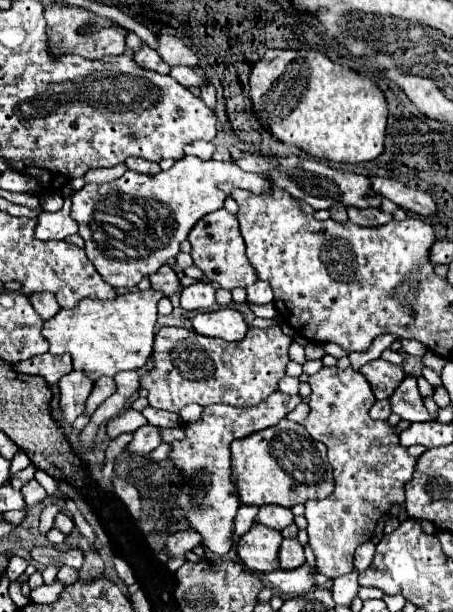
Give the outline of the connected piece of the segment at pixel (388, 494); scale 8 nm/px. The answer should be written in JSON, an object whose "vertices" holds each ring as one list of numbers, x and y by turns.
{"vertices":[[324,366,318,374,310,376,310,414,304,422,310,436,328,448,328,460,334,470,334,492,324,500,308,500,306,502,306,520,308,520,308,536,310,546,316,554,316,566,320,574,328,578,338,578,354,570,354,552,358,544,370,540,378,520,386,514,394,504,404,504,404,486,412,480,418,458,410,456,408,450,400,444,396,426,390,426,388,420,372,420,368,416,372,404,376,402,370,382,364,374,352,368,328,368]]}

